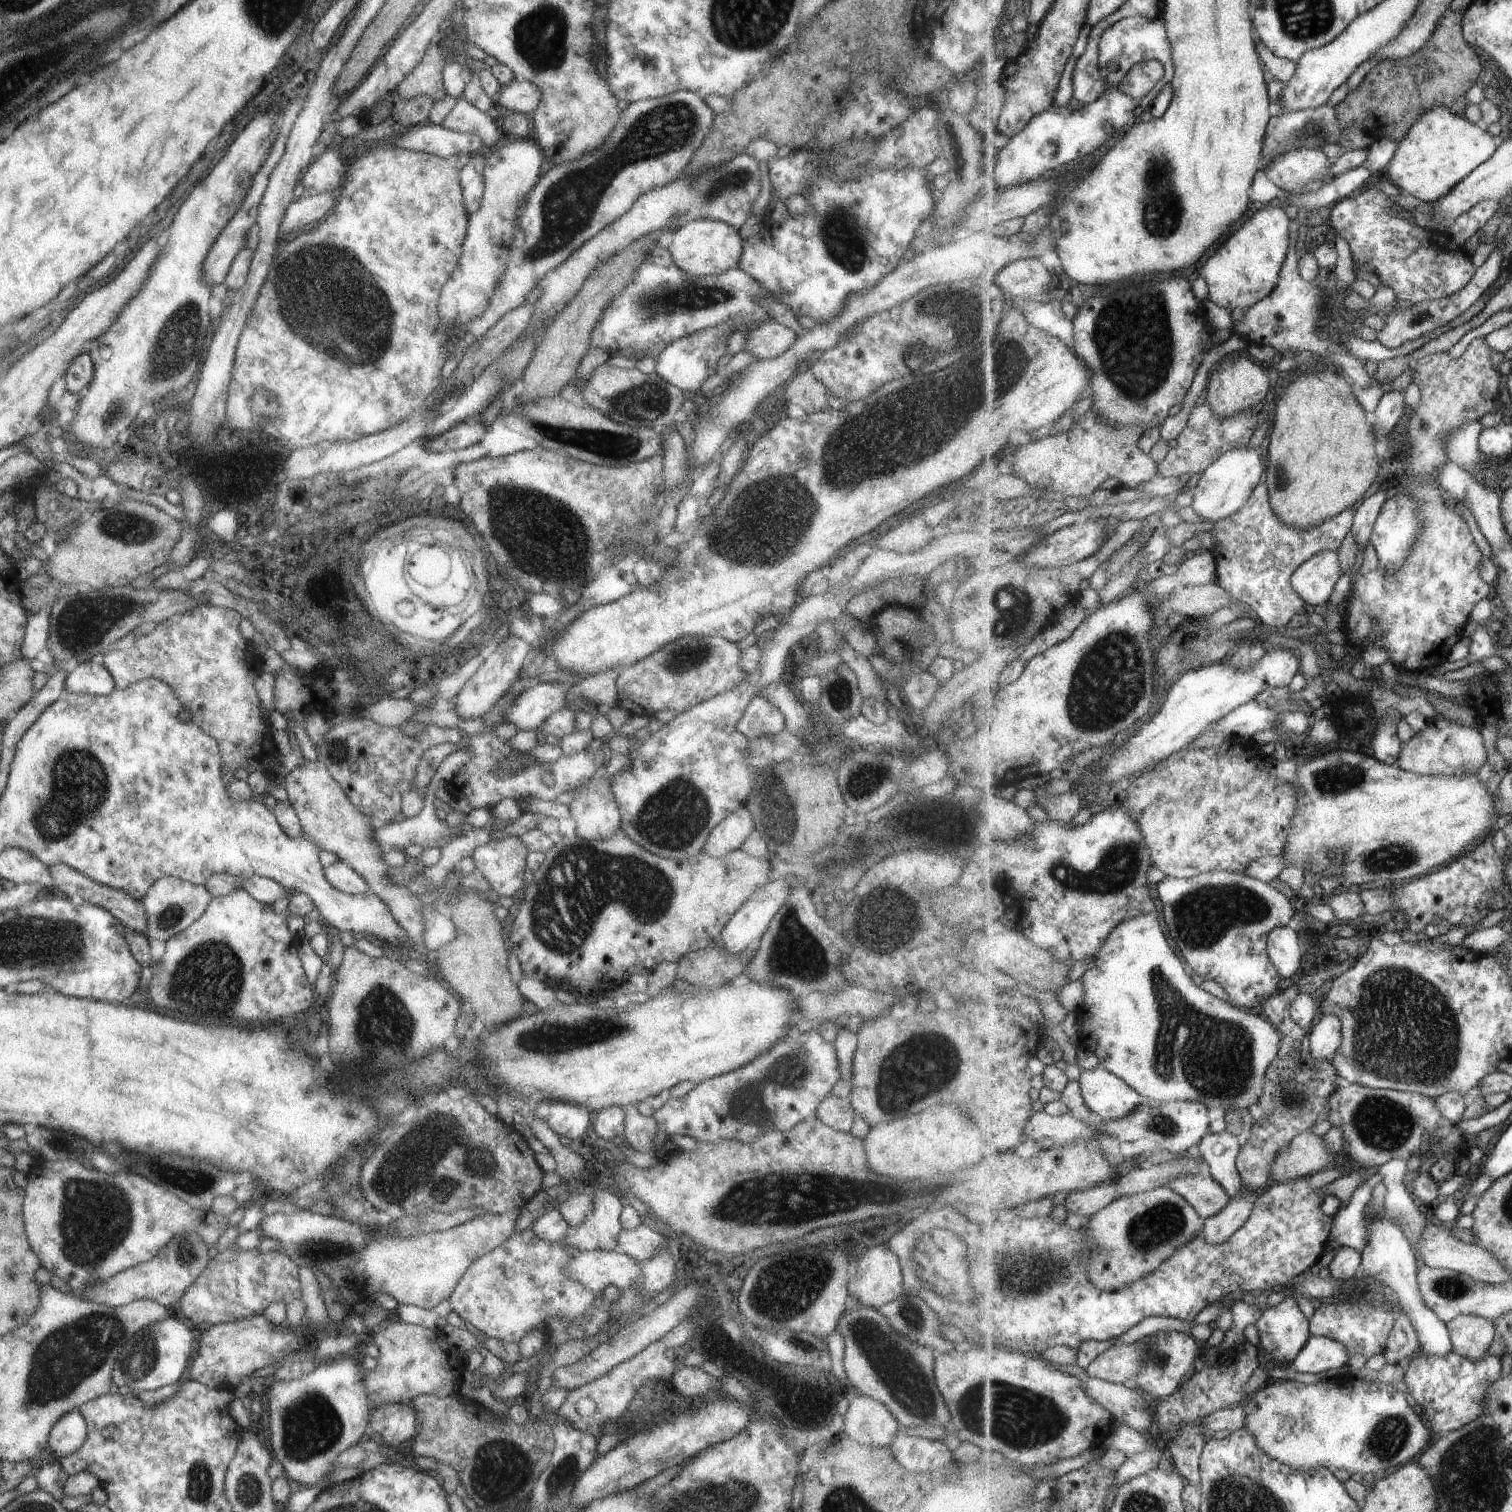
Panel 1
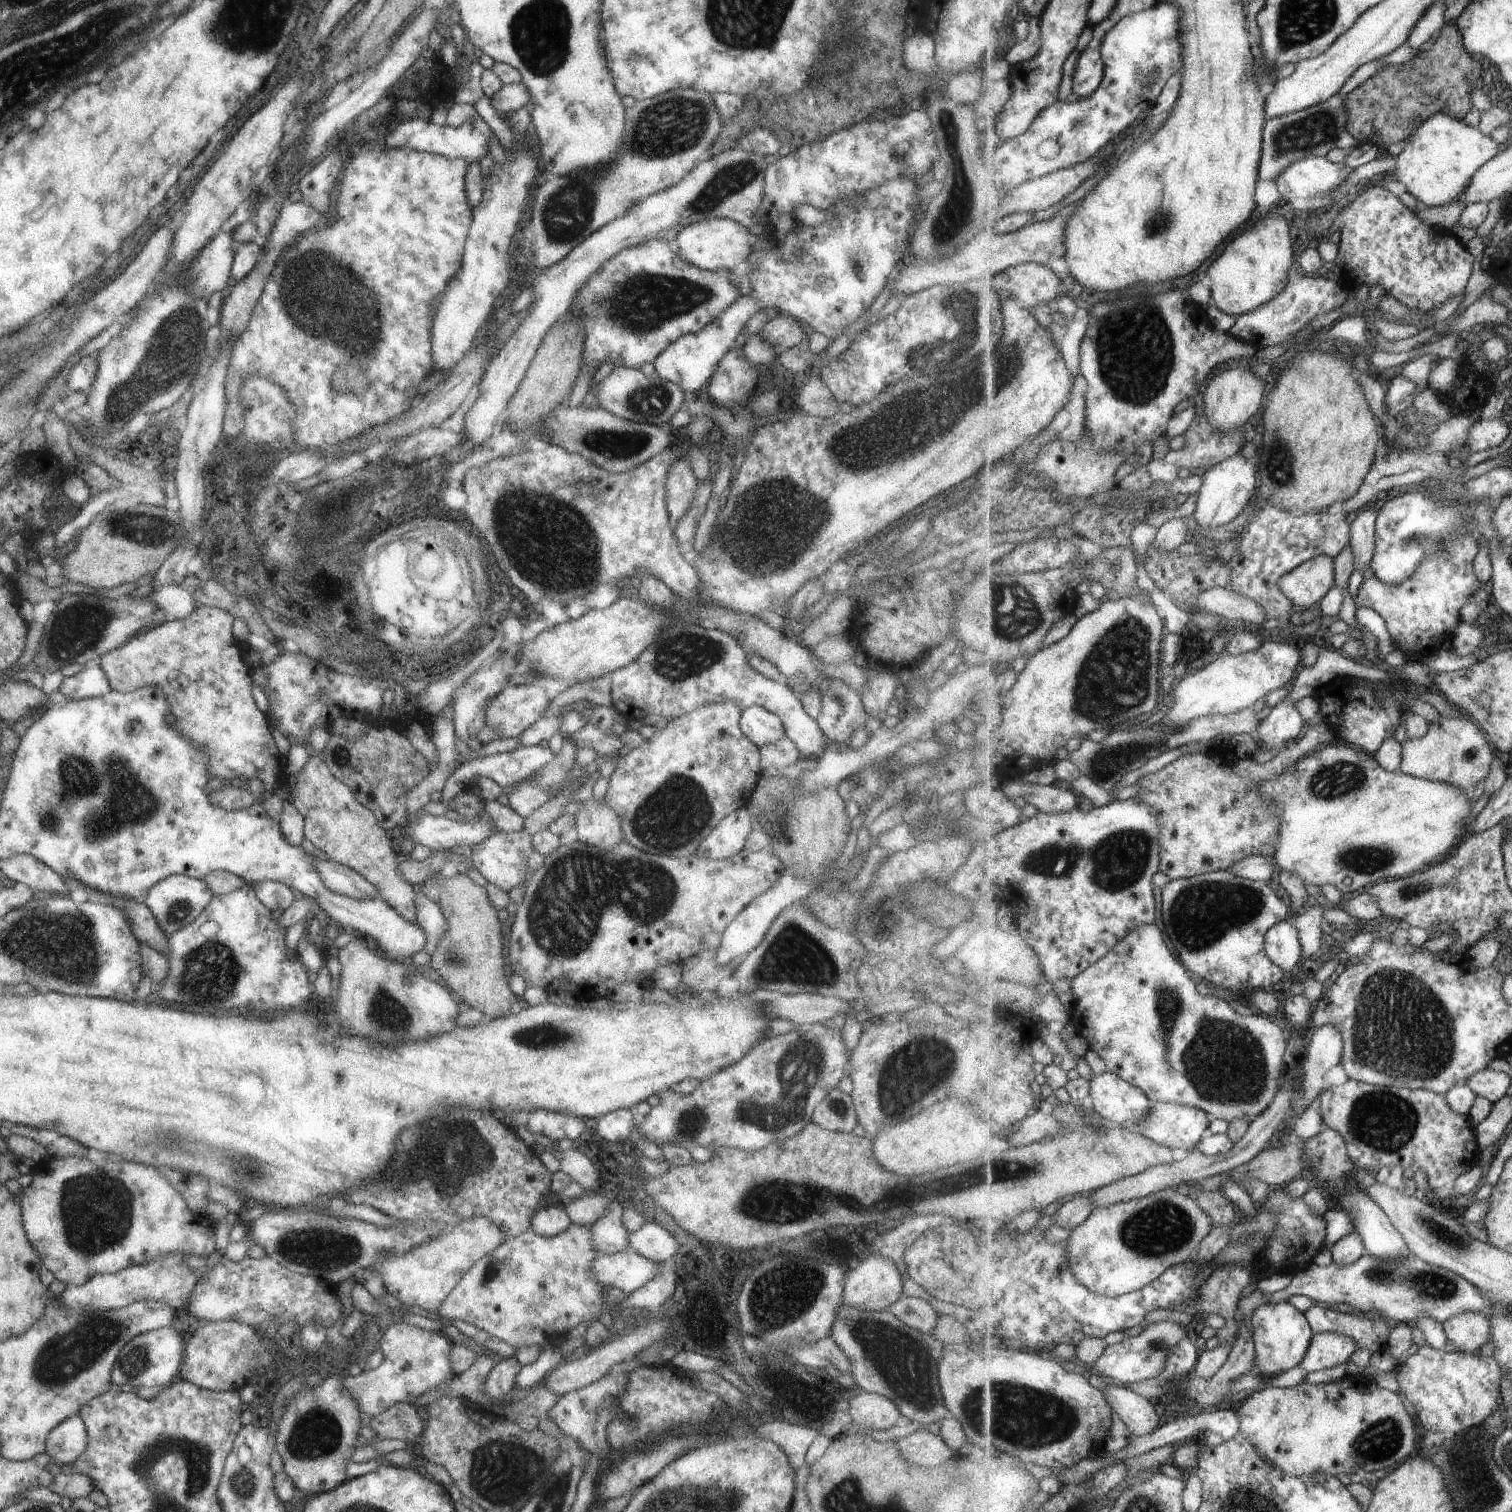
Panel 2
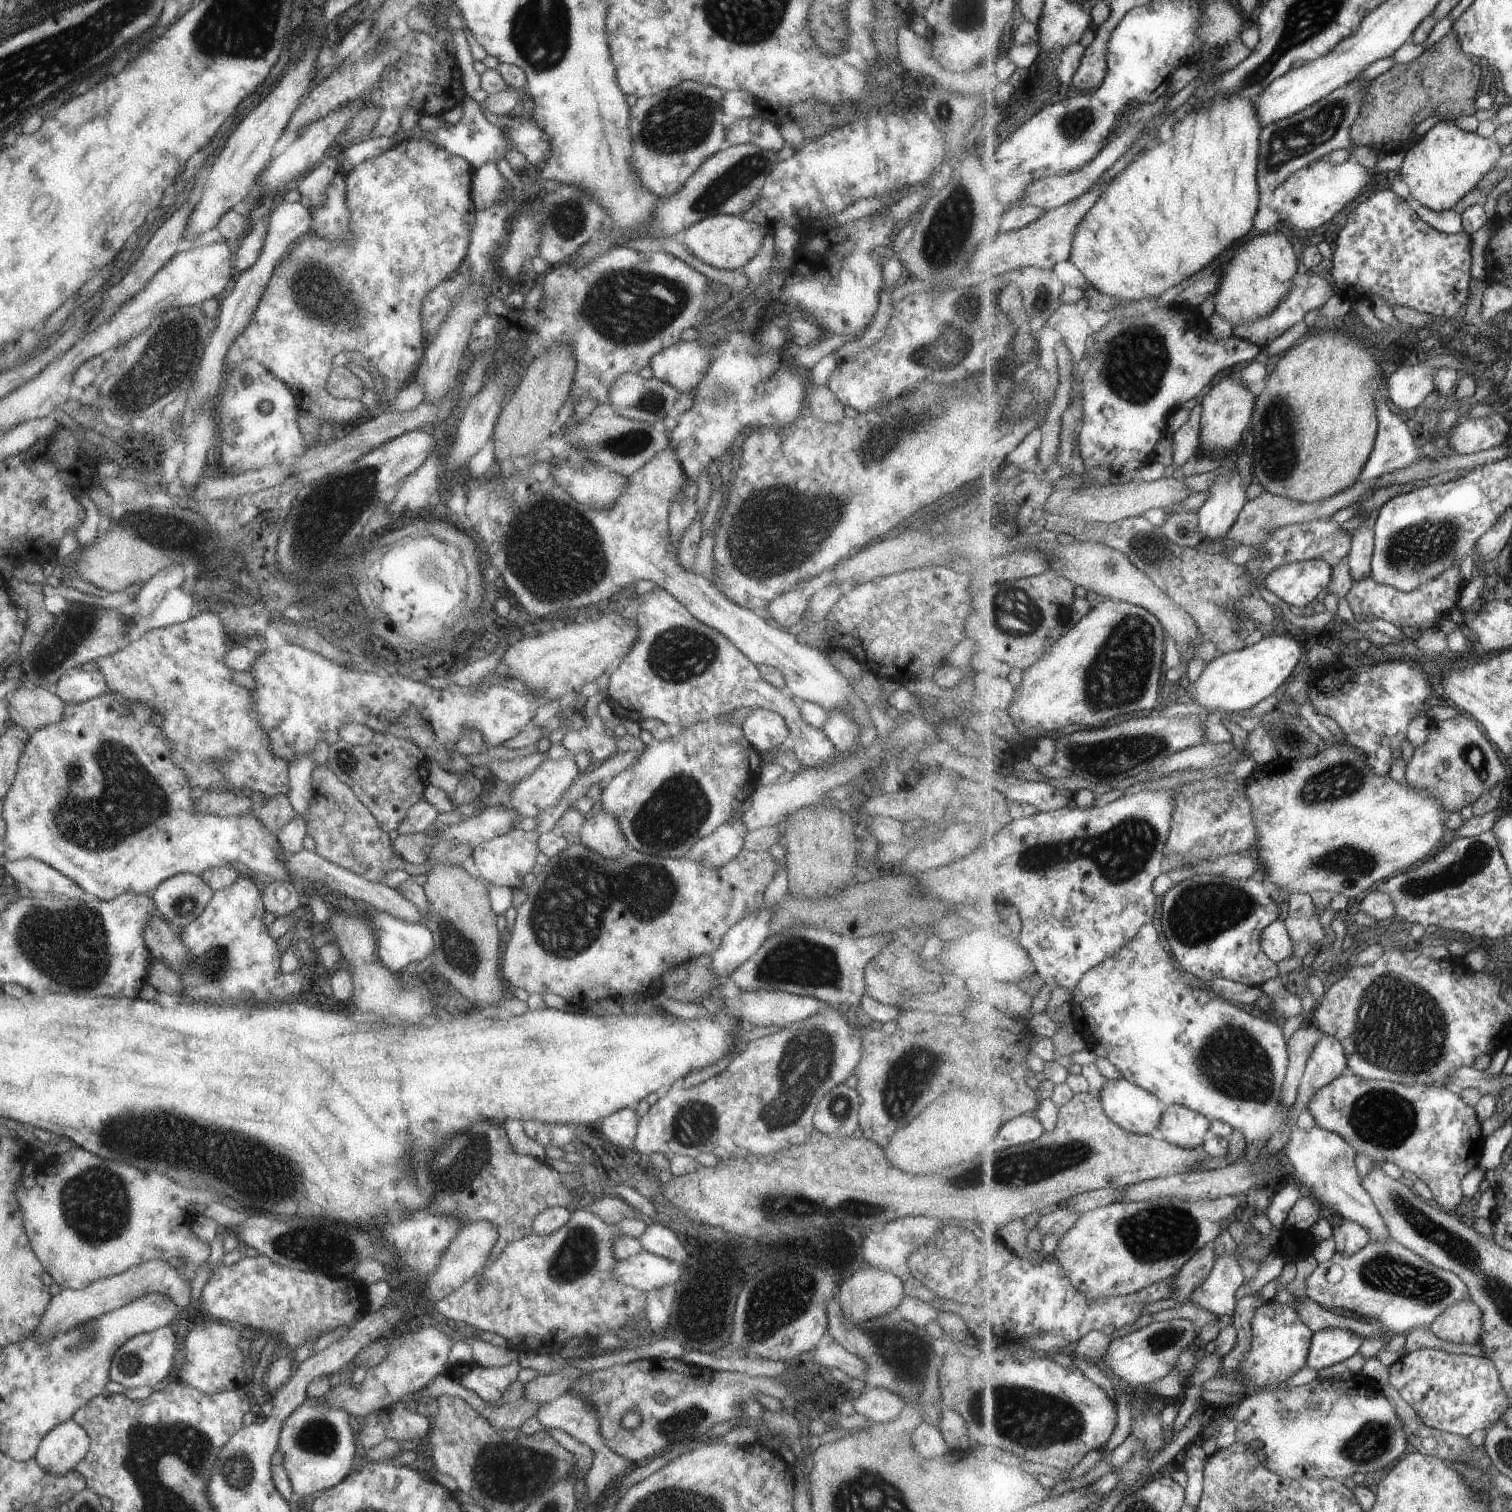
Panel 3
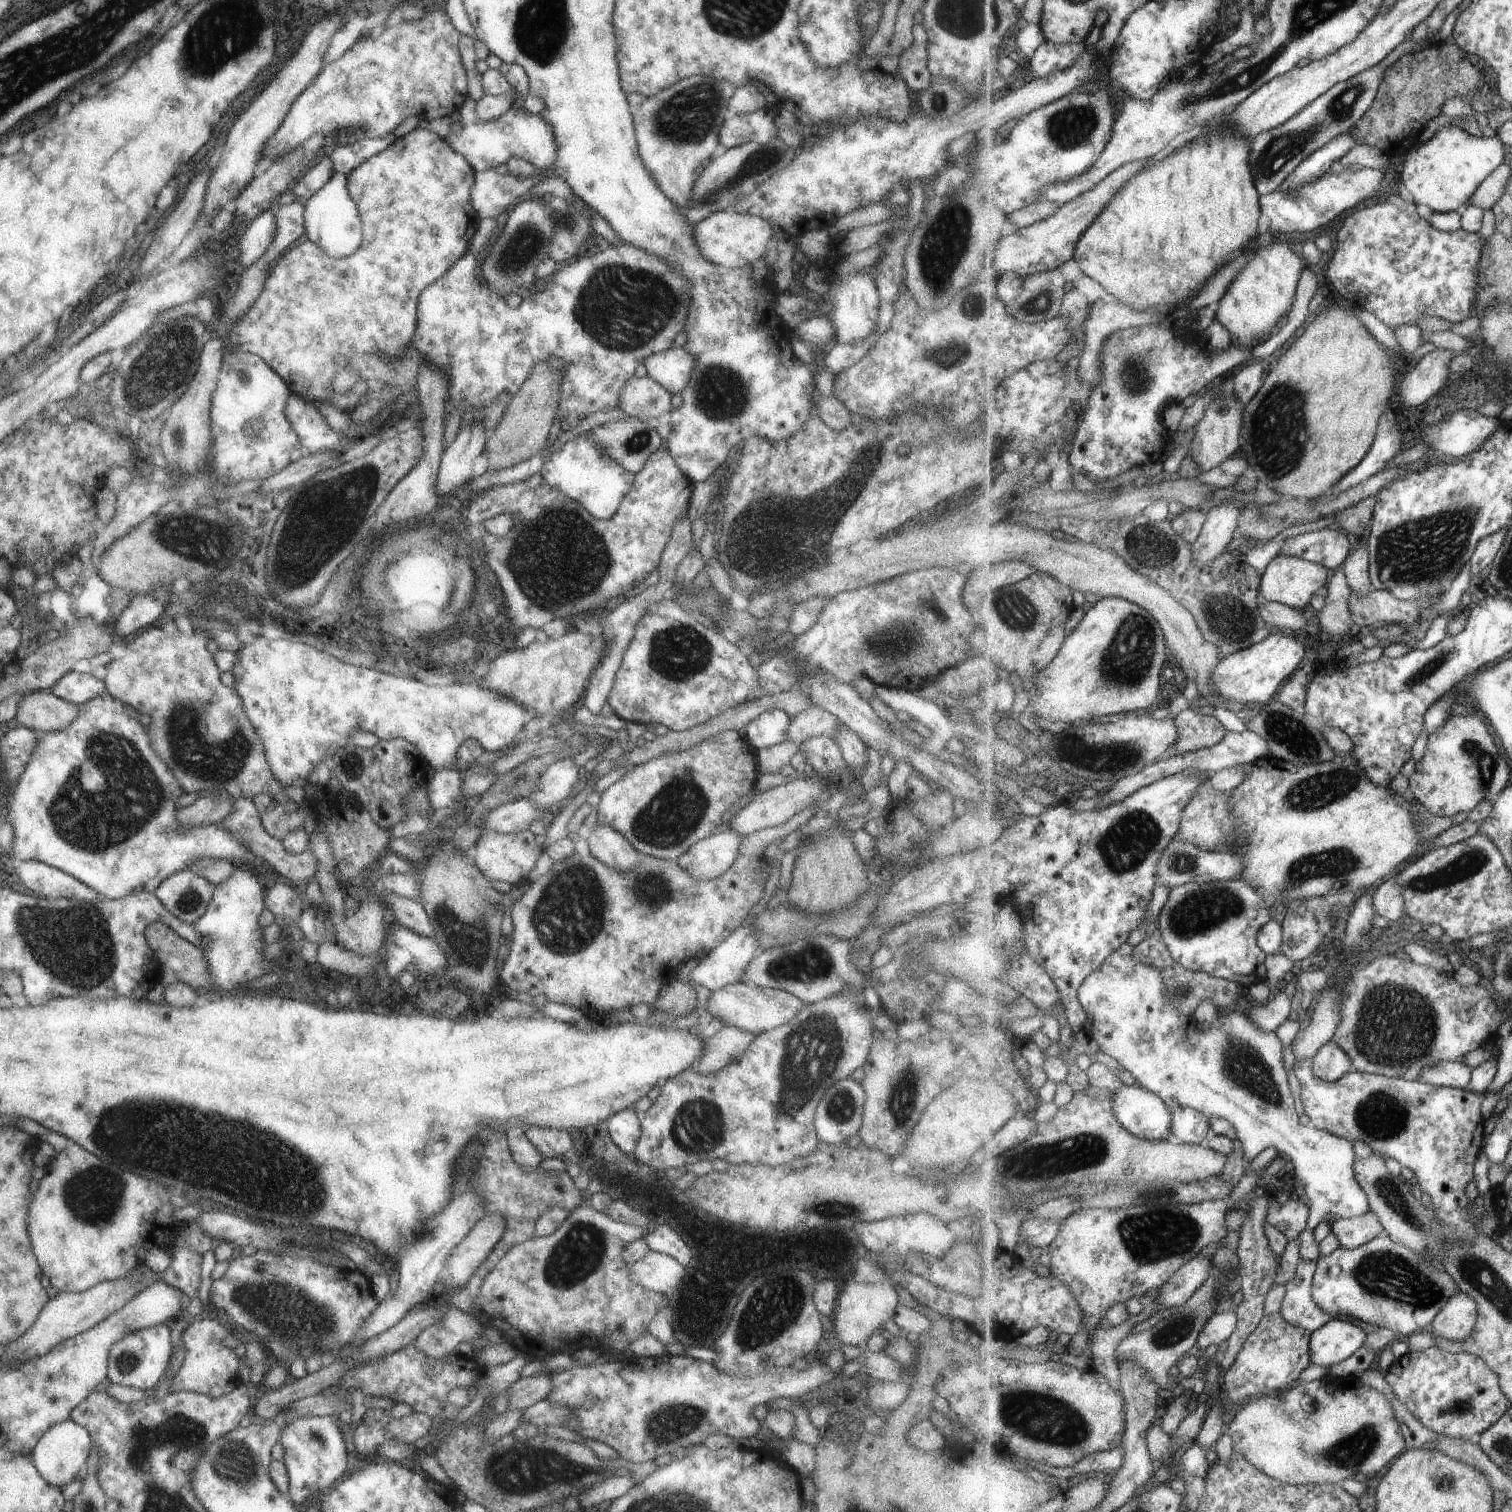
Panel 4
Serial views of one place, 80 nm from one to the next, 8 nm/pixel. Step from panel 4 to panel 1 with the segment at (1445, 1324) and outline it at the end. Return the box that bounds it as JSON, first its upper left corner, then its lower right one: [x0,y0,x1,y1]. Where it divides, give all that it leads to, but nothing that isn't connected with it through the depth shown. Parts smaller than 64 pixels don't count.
[1447,1315,1499,1360]

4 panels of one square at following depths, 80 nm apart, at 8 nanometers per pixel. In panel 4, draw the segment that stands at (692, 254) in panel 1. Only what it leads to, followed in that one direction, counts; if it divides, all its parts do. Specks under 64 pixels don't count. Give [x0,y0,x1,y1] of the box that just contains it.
[693,208,773,269]

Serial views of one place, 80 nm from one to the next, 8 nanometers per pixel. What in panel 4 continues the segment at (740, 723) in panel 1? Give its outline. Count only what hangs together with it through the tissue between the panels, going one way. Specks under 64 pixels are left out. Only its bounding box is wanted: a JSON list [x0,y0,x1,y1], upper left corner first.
[741,709,791,748]

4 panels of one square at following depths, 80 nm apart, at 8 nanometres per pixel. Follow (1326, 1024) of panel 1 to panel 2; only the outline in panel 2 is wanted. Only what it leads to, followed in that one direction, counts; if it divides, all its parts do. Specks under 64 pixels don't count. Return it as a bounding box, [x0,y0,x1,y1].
[1298,1025,1344,1103]

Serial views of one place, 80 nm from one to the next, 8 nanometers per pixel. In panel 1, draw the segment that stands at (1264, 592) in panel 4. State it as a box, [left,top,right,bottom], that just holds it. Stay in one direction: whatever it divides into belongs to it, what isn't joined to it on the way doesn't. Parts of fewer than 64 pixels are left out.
[1290,551,1341,609]

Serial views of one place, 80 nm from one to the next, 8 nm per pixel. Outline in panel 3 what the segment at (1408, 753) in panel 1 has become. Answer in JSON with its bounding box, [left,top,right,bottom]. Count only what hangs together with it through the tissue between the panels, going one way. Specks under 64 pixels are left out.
[1406,715,1507,814]

